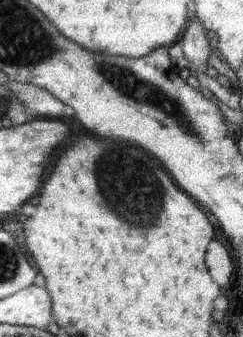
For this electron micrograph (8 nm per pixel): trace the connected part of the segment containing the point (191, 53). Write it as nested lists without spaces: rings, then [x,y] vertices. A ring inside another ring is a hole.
[[[193,17],[192,21],[187,24],[187,29],[183,32],[180,41],[180,48],[189,65],[203,71],[211,49],[207,42],[206,29],[201,22]]]

